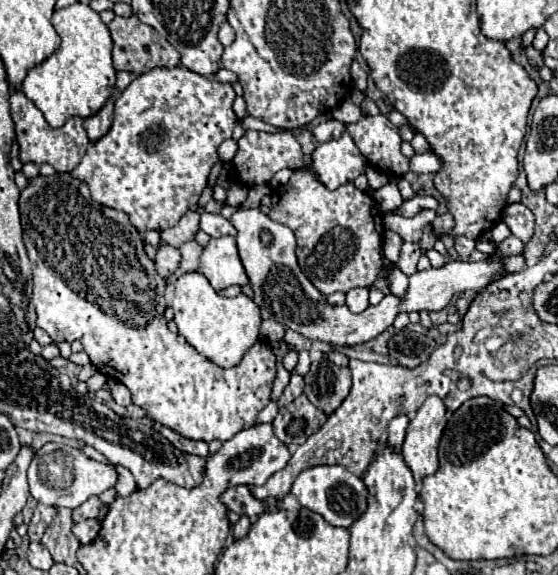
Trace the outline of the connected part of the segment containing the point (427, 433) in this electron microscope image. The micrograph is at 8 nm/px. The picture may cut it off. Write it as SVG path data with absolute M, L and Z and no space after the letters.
M432 395L418 409L416 417L410 421L406 439L402 445L402 455L406 465L412 469L416 483L438 469L438 443L446 427L446 405L440 397Z

